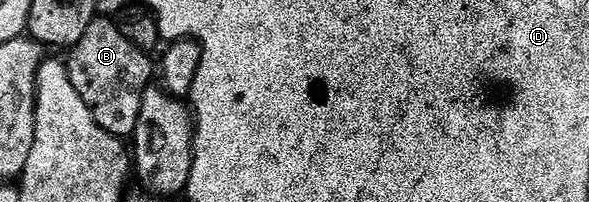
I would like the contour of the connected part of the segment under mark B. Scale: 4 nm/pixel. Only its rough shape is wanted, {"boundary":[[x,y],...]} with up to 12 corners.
{"boundary":[[106,16],[65,59],[96,124],[126,140],[156,66]]}

